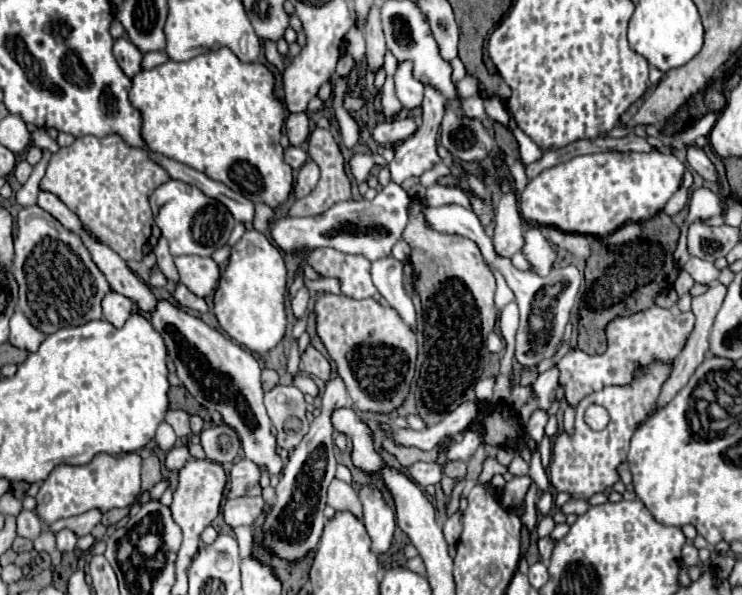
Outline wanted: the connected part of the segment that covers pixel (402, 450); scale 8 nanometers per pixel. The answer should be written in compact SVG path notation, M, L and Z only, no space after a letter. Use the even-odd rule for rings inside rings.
M388 439L382 443L382 447L384 447L388 453L396 455L396 459L398 459L404 467L414 465L416 461L426 461L426 463L432 463L432 461L436 461L436 451L438 451L438 449L432 449L432 451L428 451L428 453L422 453L420 449L392 445L392 441L388 441Z

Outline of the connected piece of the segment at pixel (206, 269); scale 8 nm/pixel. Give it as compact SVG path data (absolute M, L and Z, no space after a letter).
M176 257L176 269L180 283L184 283L196 297L208 297L214 293L220 281L220 267L212 257Z

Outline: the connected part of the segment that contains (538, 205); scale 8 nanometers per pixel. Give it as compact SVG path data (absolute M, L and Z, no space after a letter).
M588 153L558 163L534 179L518 195L520 213L526 221L556 227L566 233L606 237L624 223L648 221L658 215L680 187L686 166L672 153Z

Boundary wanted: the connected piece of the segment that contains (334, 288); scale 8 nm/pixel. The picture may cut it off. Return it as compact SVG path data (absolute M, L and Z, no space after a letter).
M322 278L316 281L307 280L305 285L311 293L323 291L337 295L341 294L340 282L336 278Z

